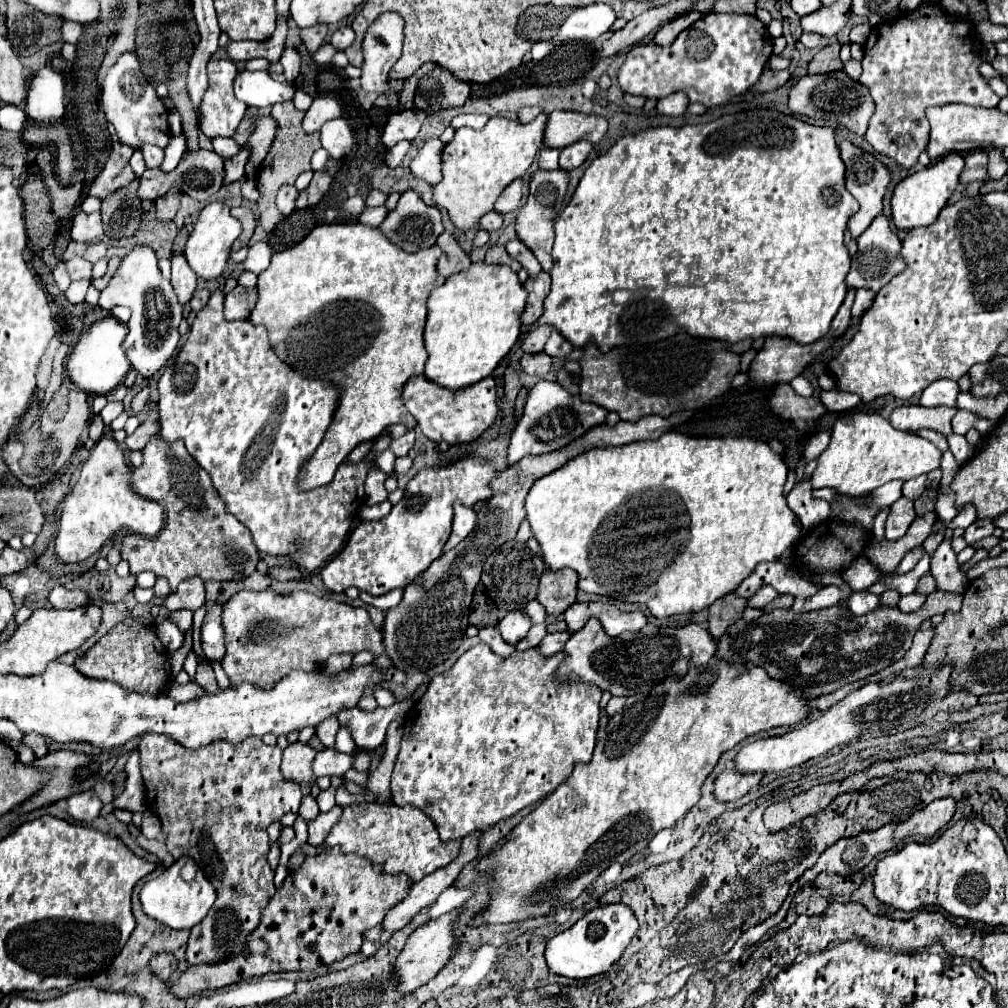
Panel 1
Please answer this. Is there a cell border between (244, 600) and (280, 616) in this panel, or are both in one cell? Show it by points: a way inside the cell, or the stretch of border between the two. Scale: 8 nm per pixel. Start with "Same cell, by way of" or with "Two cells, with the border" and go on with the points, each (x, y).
Same cell, by way of (279, 614)

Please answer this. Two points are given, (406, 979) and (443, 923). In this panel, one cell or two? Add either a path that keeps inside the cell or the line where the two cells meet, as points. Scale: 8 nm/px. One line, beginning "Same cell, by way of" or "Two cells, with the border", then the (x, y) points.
Same cell, by way of (422, 966)

